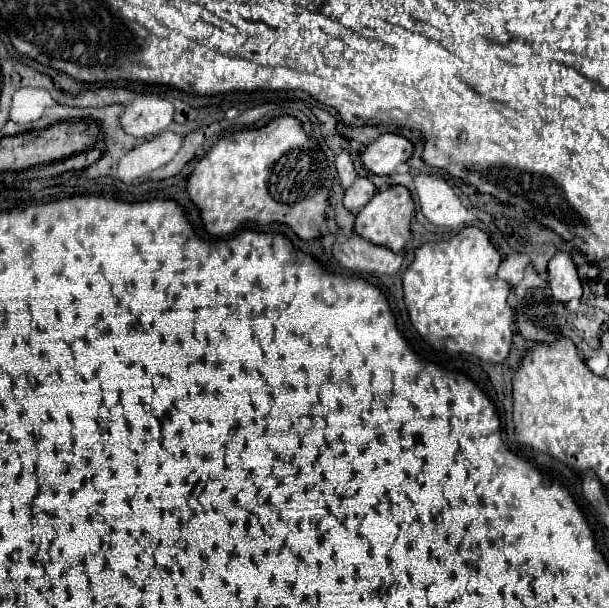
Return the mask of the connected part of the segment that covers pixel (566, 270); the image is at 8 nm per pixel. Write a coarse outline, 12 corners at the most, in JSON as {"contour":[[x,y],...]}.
{"contour":[[570,254],[548,262],[548,282],[558,302],[582,296],[582,284]]}

